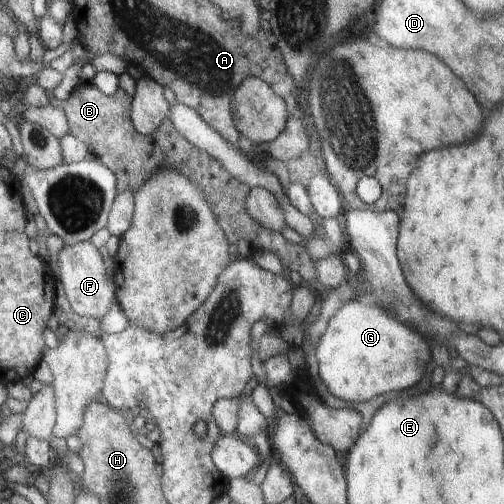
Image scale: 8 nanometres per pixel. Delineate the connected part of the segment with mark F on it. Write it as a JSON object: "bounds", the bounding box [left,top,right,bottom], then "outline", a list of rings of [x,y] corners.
{"bounds":[52,241,117,320],"outline":[[[90,241],[64,246],[58,255],[58,264],[52,266],[59,269],[59,264],[60,271],[56,277],[64,288],[72,310],[80,316],[102,320],[115,304],[117,286],[113,276],[106,273],[100,251]]]}

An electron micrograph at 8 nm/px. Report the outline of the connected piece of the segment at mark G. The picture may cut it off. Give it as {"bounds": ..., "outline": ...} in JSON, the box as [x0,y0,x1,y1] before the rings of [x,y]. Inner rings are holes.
{"bounds":[313,298,432,402],"outline":[[[353,298],[339,308],[315,350],[318,366],[313,373],[320,376],[330,394],[348,402],[364,402],[414,386],[424,378],[426,364],[432,358],[428,342],[418,332],[360,300],[364,298]]]}

